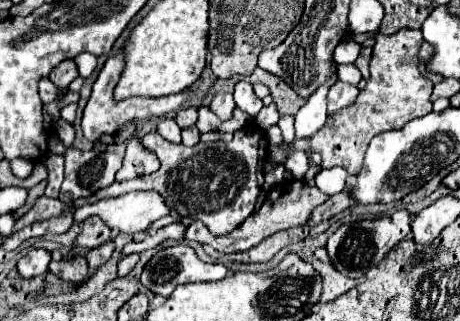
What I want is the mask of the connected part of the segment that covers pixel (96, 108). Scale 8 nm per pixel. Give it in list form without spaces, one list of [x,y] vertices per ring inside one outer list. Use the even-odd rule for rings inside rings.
[[[124,51],[108,57],[108,61],[104,63],[94,87],[92,87],[92,95],[88,99],[88,105],[84,109],[84,117],[82,117],[82,131],[84,131],[84,137],[90,139],[90,141],[98,141],[98,137],[102,133],[116,133],[122,125],[126,123],[132,123],[132,121],[138,121],[138,119],[162,119],[166,117],[168,113],[176,113],[178,109],[182,109],[184,101],[192,97],[192,91],[186,89],[178,95],[168,95],[168,97],[156,97],[156,99],[150,99],[150,97],[128,97],[124,101],[116,101],[114,97],[114,87],[116,87],[116,81],[120,79],[120,73],[124,71]]]

